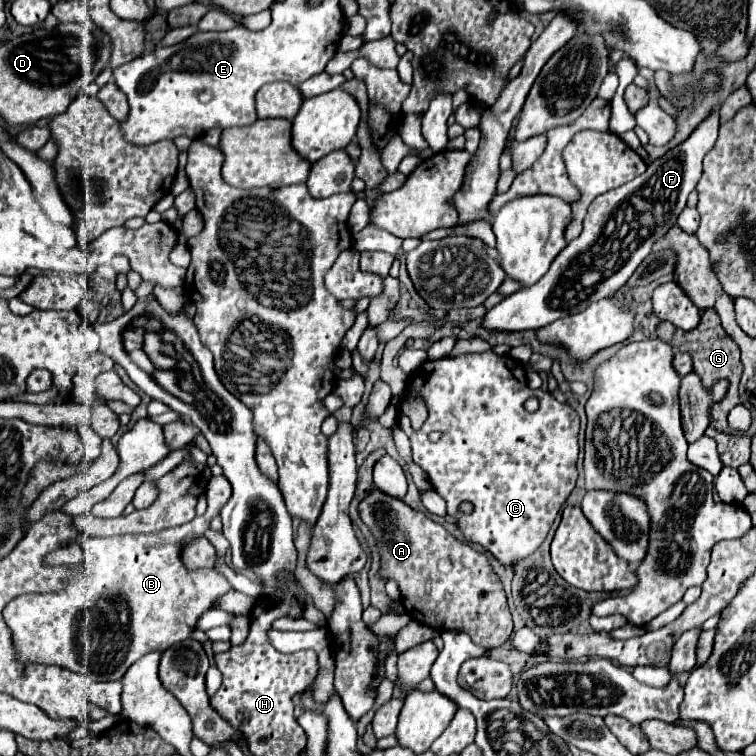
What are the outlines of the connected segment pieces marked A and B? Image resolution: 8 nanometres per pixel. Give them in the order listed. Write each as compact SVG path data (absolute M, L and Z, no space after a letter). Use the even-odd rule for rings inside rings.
M376 486L358 506L360 520L370 528L380 552L380 576L394 580L402 592L402 604L412 620L436 632L454 630L470 634L472 642L486 650L502 646L512 634L512 616L498 576L484 554L458 542L442 524L412 510L404 500L380 494Z
M212 476L208 486L206 486L206 496L208 496L208 510L206 514L202 516L196 516L192 522L188 524L182 524L182 526L176 526L176 528L170 528L170 530L164 530L160 534L120 534L120 536L108 536L108 538L92 538L92 540L86 540L86 546L84 550L86 552L92 552L94 554L94 560L92 564L82 564L78 566L78 570L82 572L78 576L80 582L70 582L66 590L58 592L58 594L24 594L24 596L18 596L14 598L6 608L4 608L4 620L8 622L10 630L12 630L14 645L18 650L18 658L22 662L39 663L39 664L54 664L54 666L60 666L60 668L66 668L70 666L70 648L98 648L96 652L92 652L92 658L88 660L88 666L106 666L106 676L110 676L112 680L120 680L124 670L128 670L128 666L132 666L136 660L140 660L144 654L152 652L152 650L160 650L164 652L168 646L180 642L180 640L186 640L192 636L192 632L196 630L196 624L200 620L200 616L204 616L208 610L214 608L214 604L218 602L218 598L222 598L228 590L230 590L230 584L226 582L226 578L222 578L218 572L214 570L208 570L208 568L196 568L196 570L188 570L186 564L182 562L182 550L188 542L196 540L196 538L202 538L206 534L206 530L210 528L210 522L214 516L220 514L224 502L228 502L228 498L232 496L232 488L228 486L228 480L224 476Z

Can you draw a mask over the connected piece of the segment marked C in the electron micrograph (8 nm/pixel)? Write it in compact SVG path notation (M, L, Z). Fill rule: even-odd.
M486 350L486 352L480 352L480 354L462 354L462 356L456 356L456 358L444 356L444 358L438 358L438 360L432 360L432 362L428 360L428 362L424 362L424 364L420 366L420 370L418 370L416 374L414 374L414 376L410 378L410 382L408 382L408 392L406 392L406 396L408 396L408 398L420 396L420 398L424 400L426 408L428 408L428 418L426 418L422 430L420 430L420 432L414 432L414 430L410 428L410 418L408 418L406 414L400 414L400 416L398 416L398 426L400 426L400 428L408 434L408 438L410 438L414 462L428 474L428 480L430 480L432 488L446 500L448 514L456 518L456 526L458 526L458 530L464 534L464 538L466 538L468 542L480 544L482 548L486 548L486 550L488 550L500 564L504 564L504 566L512 566L514 562L520 562L520 560L524 560L524 558L532 556L532 554L536 552L536 548L544 542L544 538L546 538L546 534L548 534L548 530L550 530L550 526L552 526L552 522L554 522L558 510L562 508L562 504L566 502L566 498L570 496L570 492L572 492L574 486L576 486L576 478L578 478L578 470L576 470L576 460L578 460L578 430L580 430L580 418L578 418L578 414L572 410L570 404L558 402L550 392L544 392L544 390L540 390L540 388L538 388L538 390L532 390L532 388L528 386L528 380L526 380L526 366L524 366L522 362L518 362L518 360L510 358L510 356L498 356L498 354L494 354L492 350ZM416 378L424 378L424 384L420 386L420 384L416 382ZM530 396L536 396L536 398L540 400L540 408L538 408L536 412L532 412L532 414L524 410L524 402L526 402ZM434 430L438 430L438 432L444 434L436 444L430 442L428 436L426 436L426 434L430 434L430 432L434 432ZM464 500L470 500L470 502L474 504L474 512L472 512L470 516L464 516L464 514L458 512L458 504L464 502Z

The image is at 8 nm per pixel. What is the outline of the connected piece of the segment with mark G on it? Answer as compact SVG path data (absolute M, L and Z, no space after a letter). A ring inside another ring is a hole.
M712 308L704 310L704 312L702 312L702 318L700 318L700 324L698 324L696 328L692 328L690 332L684 332L684 330L672 326L670 322L660 322L658 328L656 328L656 336L658 336L662 342L670 344L676 352L686 352L686 354L692 356L694 372L700 376L702 386L704 386L706 390L710 390L710 388L712 388L716 382L720 382L720 380L728 380L730 386L728 386L726 396L724 396L720 402L712 404L712 410L710 410L710 426L716 428L718 432L726 432L726 434L732 432L730 426L728 426L728 422L726 422L726 416L728 416L728 412L730 412L736 404L740 404L740 398L738 398L738 382L740 382L740 376L742 376L742 362L740 362L740 348L738 348L736 342L724 332L716 310L712 310Z

